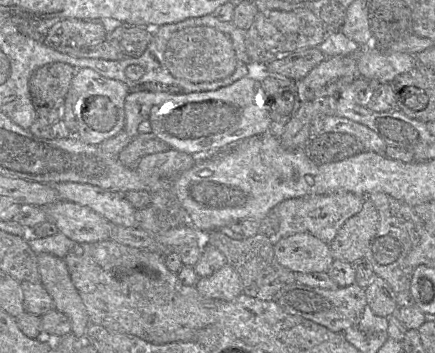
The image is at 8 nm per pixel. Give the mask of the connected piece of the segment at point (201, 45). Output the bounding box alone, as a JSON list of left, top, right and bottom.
[164,26,237,83]

